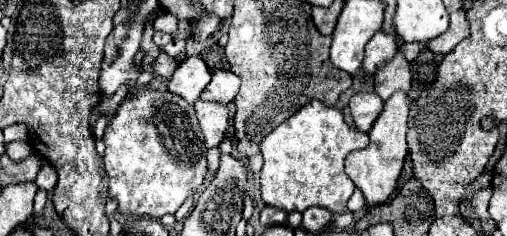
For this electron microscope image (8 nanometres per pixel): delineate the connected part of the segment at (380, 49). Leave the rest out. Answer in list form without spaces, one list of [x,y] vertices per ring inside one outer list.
[[[376,32],[372,40],[366,44],[364,60],[362,60],[362,72],[366,76],[372,76],[380,66],[384,66],[392,56],[396,54],[396,40],[390,34]]]

